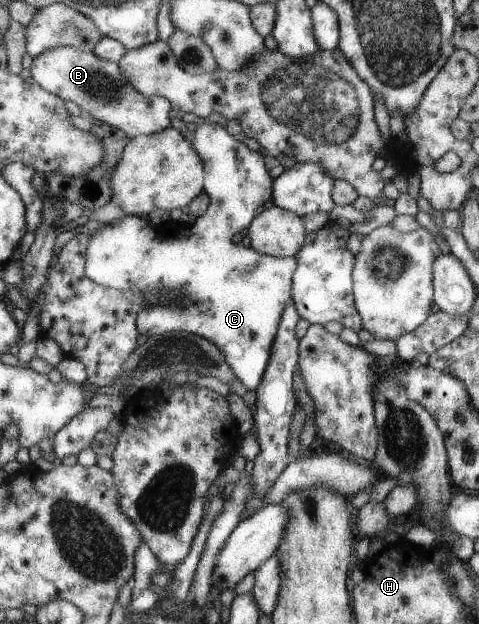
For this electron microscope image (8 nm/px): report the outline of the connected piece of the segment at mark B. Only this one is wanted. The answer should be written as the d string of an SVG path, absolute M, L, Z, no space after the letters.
M76 46L55 47L33 58L31 77L45 90L76 103L84 114L100 115L123 129L130 138L161 132L171 126L173 106L171 99L162 96L145 96L126 78L124 70L115 61L85 52Z

